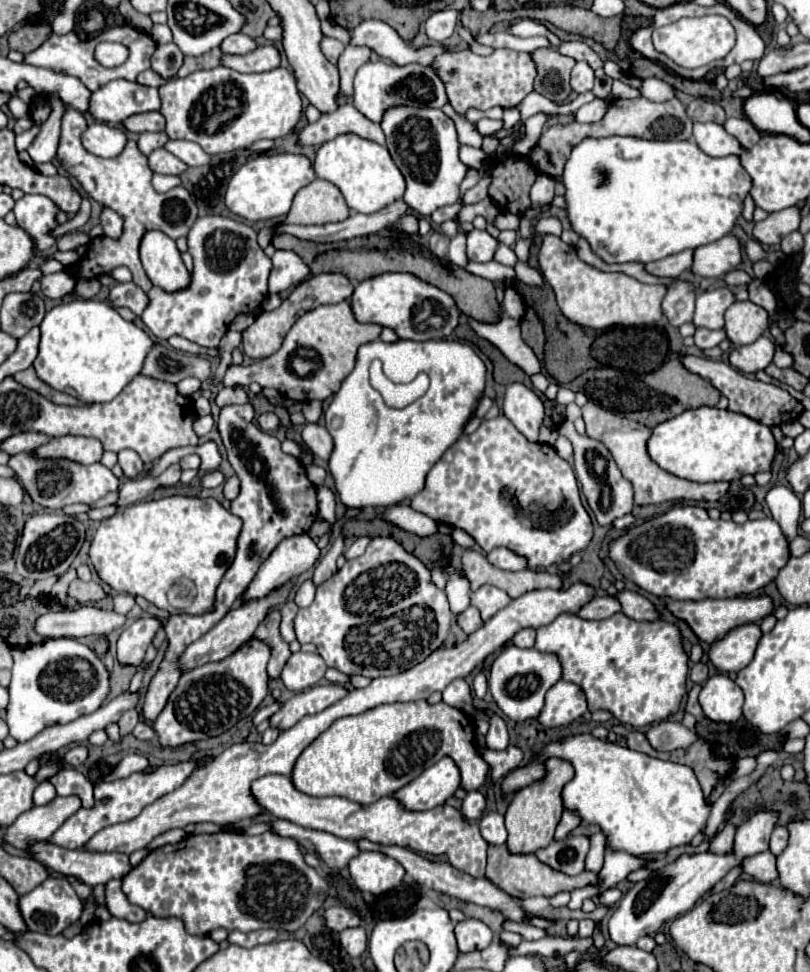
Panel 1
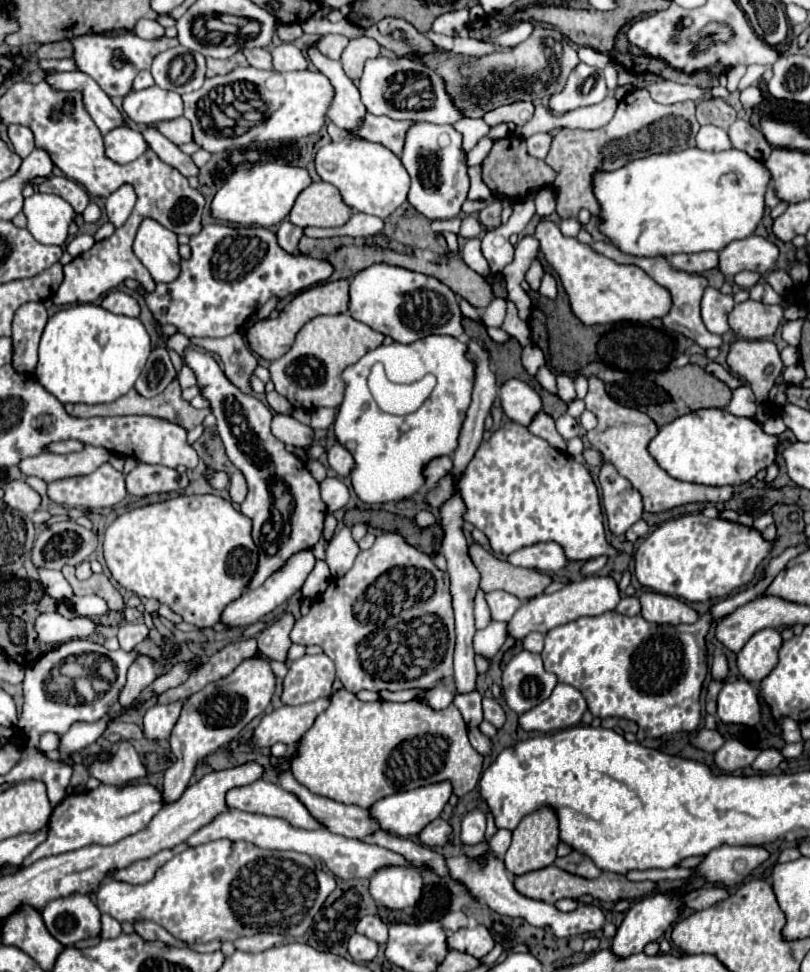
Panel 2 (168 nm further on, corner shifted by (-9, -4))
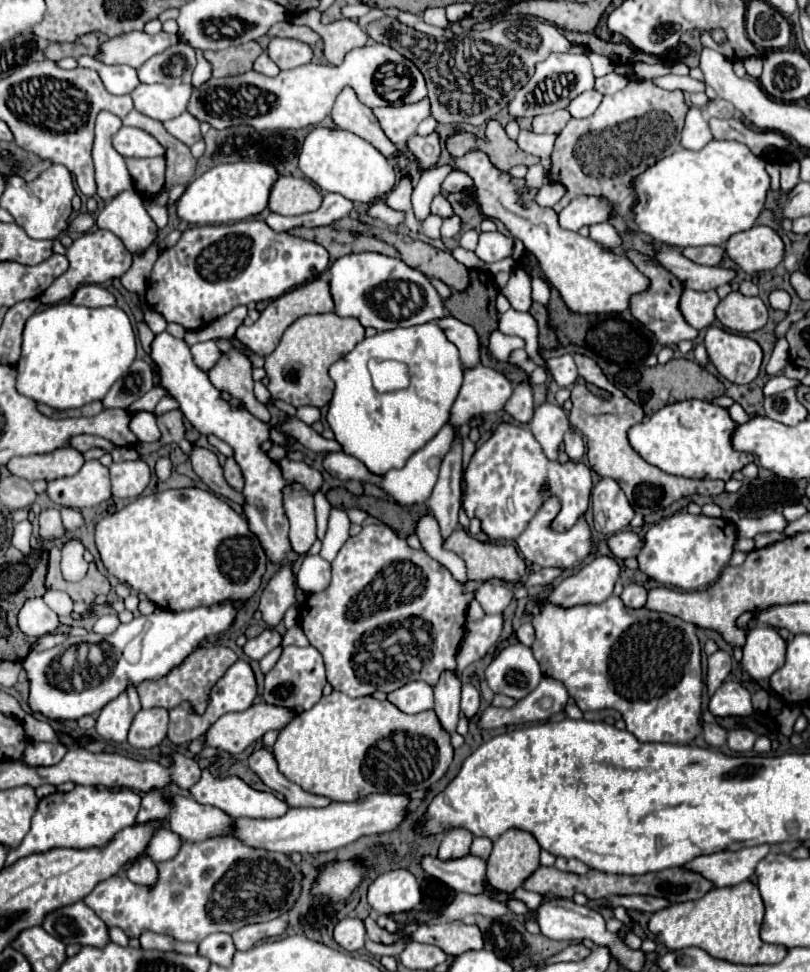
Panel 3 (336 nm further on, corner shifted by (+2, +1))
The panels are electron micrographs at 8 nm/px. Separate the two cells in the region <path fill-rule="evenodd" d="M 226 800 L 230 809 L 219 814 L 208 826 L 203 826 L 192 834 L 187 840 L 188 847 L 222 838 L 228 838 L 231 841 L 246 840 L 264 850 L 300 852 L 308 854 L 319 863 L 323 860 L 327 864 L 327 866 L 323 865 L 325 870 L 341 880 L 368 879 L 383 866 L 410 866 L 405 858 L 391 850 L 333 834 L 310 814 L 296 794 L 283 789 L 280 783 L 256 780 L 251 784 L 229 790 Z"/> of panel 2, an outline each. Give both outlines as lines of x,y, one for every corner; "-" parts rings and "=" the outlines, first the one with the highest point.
256,780
229,790
226,800
230,809
283,818
303,830
326,829
322,822
310,814
296,794
283,789
280,783
=
229,809
227,812
219,814
208,826
203,826
203,828
197,830
190,837
187,840
188,847
206,844
206,842
212,842
212,840
228,838
231,841
246,840
246,842
252,842
260,846
260,848
264,848
264,850
292,851
308,854
308,856
313,857
319,863
321,863
320,860
323,860
327,864
327,866
323,865
325,870
335,875
336,878
341,878
341,880
368,879
383,866
410,866
400,854
373,844
365,844
365,842
360,842
360,840
333,834
329,829
303,830
292,826
290,822
283,818
252,814
242,810

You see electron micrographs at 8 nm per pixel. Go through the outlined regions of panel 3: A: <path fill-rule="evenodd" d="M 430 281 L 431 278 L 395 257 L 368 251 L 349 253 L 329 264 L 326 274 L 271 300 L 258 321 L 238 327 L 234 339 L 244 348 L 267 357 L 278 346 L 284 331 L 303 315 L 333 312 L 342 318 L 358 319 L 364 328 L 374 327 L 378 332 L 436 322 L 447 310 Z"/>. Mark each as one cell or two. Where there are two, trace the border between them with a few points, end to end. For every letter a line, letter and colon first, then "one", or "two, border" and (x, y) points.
A: two, border (327, 274), (329, 292), (334, 305), (333, 311)

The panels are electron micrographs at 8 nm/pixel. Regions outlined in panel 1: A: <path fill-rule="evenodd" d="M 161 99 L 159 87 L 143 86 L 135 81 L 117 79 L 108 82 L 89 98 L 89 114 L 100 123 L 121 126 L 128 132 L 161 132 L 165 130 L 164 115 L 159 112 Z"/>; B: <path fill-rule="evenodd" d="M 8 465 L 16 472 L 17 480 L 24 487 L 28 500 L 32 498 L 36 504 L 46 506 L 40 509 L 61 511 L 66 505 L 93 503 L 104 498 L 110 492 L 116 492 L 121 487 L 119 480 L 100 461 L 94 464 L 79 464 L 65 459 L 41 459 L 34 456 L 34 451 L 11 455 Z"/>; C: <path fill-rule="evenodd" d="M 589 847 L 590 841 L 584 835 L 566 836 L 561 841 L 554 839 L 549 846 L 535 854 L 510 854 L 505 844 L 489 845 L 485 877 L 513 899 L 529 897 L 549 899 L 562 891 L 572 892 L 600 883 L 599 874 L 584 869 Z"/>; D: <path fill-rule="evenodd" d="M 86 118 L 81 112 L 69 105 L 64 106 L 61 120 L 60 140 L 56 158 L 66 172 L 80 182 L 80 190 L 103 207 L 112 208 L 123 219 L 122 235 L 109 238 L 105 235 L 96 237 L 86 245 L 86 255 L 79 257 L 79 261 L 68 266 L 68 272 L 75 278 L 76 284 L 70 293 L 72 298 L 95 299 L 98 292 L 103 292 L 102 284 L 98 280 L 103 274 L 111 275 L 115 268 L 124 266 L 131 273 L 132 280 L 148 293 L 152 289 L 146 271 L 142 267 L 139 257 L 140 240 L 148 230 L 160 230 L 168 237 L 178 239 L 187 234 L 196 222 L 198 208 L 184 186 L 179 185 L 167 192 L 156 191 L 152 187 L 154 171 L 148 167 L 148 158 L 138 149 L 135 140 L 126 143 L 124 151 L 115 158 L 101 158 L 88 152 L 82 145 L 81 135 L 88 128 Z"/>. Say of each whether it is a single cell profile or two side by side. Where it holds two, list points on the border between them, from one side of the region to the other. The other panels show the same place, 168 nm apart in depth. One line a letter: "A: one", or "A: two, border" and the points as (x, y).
A: two, border (158, 111), (134, 113), (119, 125)
B: one
C: two, border (534, 855), (553, 869), (563, 873), (577, 874), (584, 870)
D: one

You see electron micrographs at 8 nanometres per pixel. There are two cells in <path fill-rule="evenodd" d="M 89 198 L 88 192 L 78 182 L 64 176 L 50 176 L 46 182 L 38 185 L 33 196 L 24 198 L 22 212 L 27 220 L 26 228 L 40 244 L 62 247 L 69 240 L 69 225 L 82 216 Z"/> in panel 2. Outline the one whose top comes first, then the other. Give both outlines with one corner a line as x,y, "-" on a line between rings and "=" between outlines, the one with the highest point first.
50,176
46,182
38,185
37,190
41,193
51,193
61,196
63,200
69,202
75,210
77,217
82,216
89,204
90,195
84,188
70,178
62,176
=
38,190
24,198
22,212
26,216
26,228
37,242
60,247
69,240
67,229
78,218
71,204
61,196

